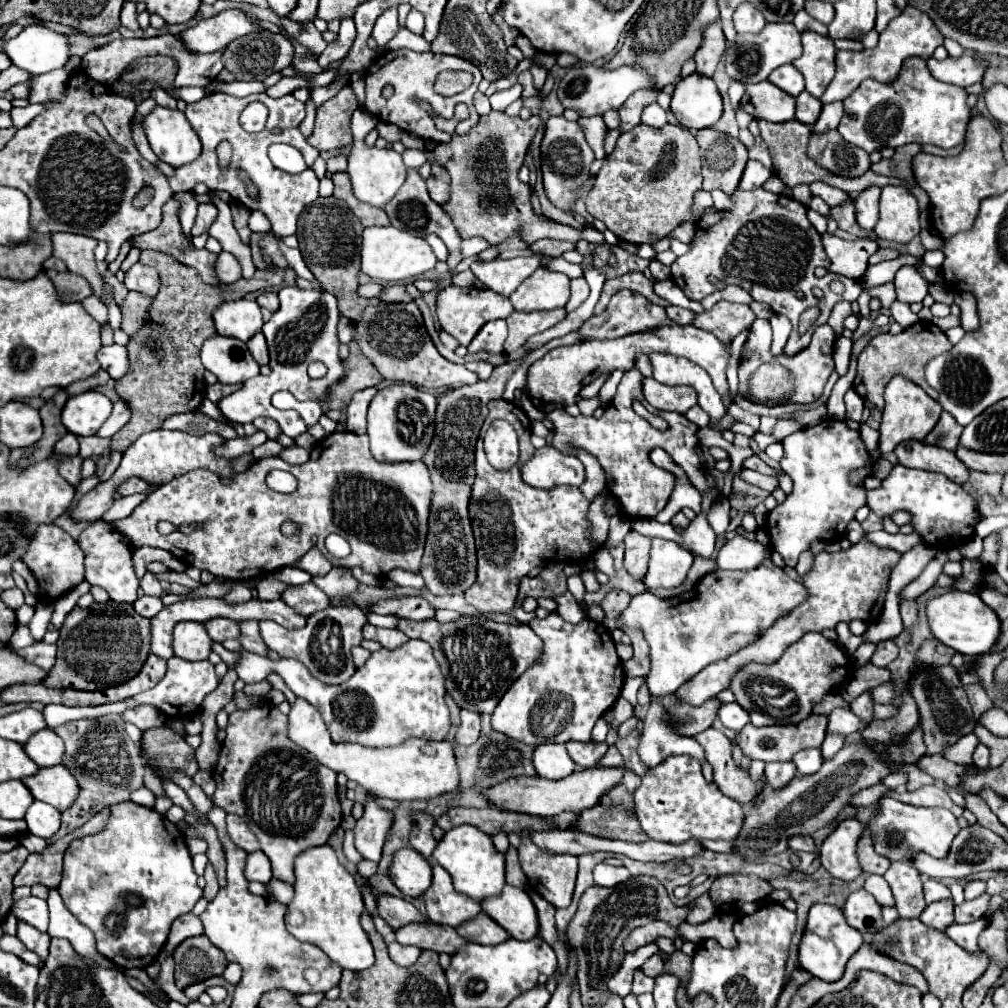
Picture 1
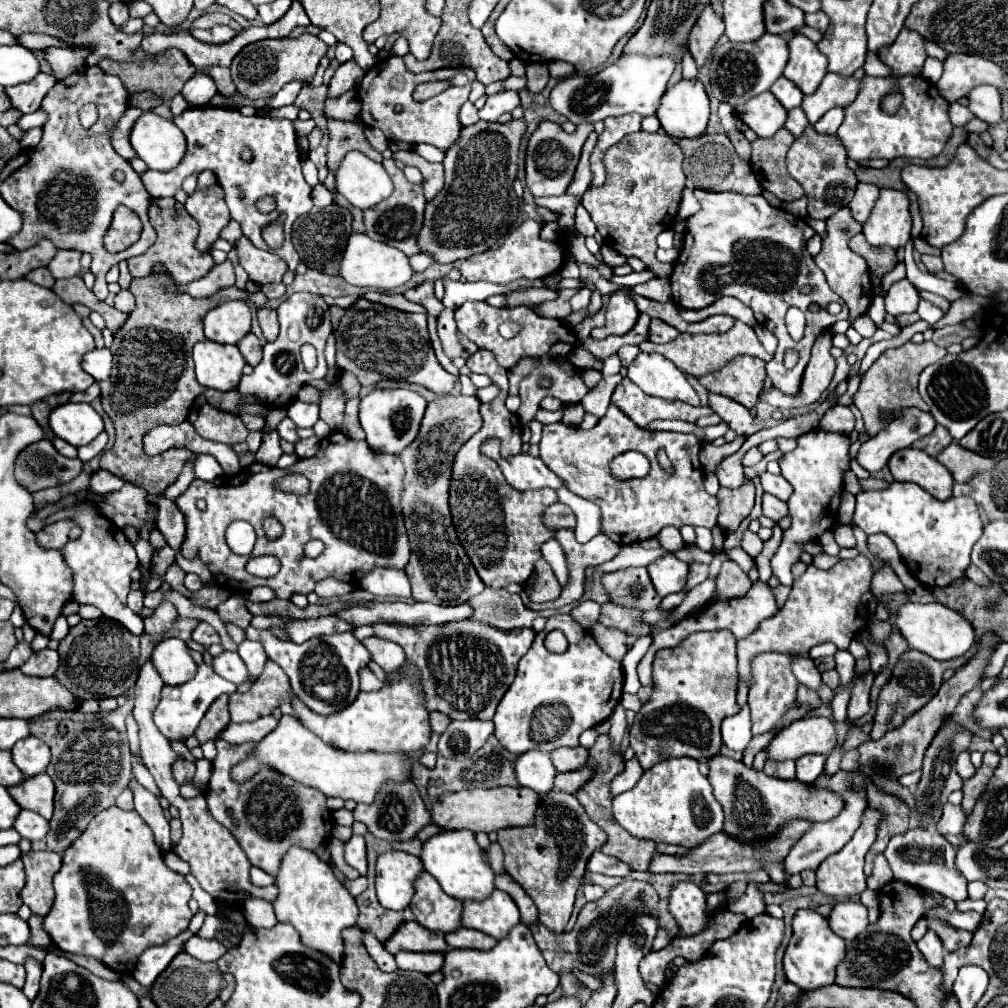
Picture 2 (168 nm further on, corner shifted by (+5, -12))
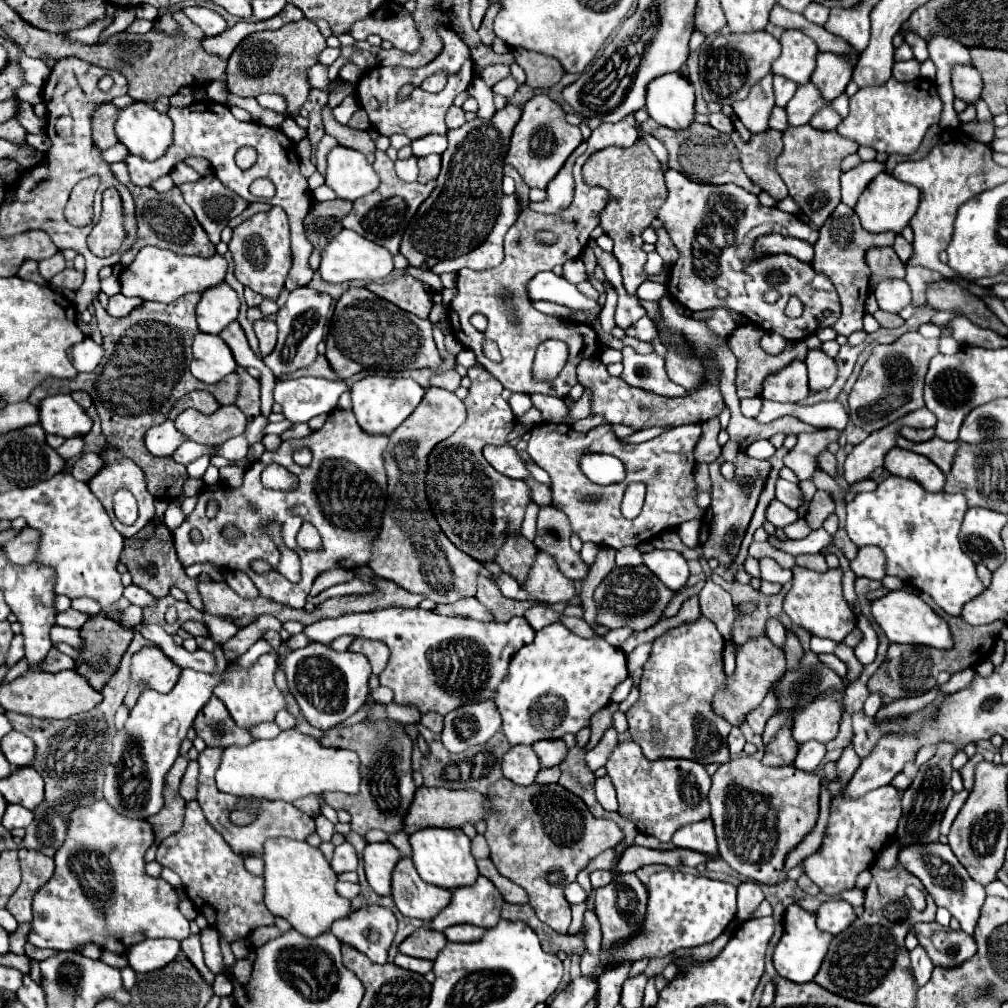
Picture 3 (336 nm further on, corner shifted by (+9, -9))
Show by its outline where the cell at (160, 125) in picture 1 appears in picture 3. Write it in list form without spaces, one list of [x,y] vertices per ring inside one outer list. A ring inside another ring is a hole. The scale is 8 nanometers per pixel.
[[[133,102],[119,110],[115,134],[131,154],[157,160],[173,140],[173,122],[147,102]]]

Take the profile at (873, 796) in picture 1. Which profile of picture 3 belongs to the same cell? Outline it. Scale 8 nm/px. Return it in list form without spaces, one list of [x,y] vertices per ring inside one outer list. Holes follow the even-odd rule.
[[[739,756],[721,764],[711,778],[709,804],[719,856],[735,872],[759,884],[777,884],[787,854],[817,822],[821,776],[815,772],[801,772],[795,766],[773,768],[751,756]]]

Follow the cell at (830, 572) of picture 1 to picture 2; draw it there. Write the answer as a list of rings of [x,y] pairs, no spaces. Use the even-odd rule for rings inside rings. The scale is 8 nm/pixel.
[[[857,555],[855,559],[841,559],[831,569],[817,569],[815,565],[809,565],[807,571],[793,583],[793,589],[789,593],[789,599],[781,607],[781,611],[769,619],[765,619],[759,629],[749,635],[747,639],[737,641],[737,687],[743,683],[751,687],[753,683],[753,655],[759,653],[797,653],[807,655],[813,645],[831,641],[839,649],[847,649],[849,641],[863,633],[869,623],[865,623],[865,617],[869,617],[869,607],[863,603],[863,593],[869,591],[869,581],[873,577],[873,563],[865,555]]]

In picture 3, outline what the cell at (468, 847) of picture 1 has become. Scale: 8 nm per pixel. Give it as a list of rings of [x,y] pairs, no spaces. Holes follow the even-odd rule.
[[[425,828],[417,830],[409,836],[411,844],[411,860],[419,872],[419,876],[441,888],[457,888],[469,886],[477,880],[479,872],[475,866],[475,858],[471,856],[471,840],[463,834],[461,828]]]

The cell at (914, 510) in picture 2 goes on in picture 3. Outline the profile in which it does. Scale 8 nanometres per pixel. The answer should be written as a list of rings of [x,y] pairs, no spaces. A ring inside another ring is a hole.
[[[889,476],[875,492],[861,492],[847,504],[845,530],[859,548],[879,546],[883,550],[887,576],[901,578],[905,584],[929,594],[947,614],[959,616],[961,608],[985,590],[973,560],[961,550],[957,538],[965,512],[963,494],[927,492],[911,478]]]

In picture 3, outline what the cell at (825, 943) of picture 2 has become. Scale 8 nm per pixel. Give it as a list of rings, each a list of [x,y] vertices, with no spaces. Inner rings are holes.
[[[801,906],[787,908],[783,928],[785,928],[783,936],[773,952],[773,966],[775,966],[777,974],[791,982],[811,982],[815,978],[815,974],[819,972],[819,966],[827,954],[827,948],[829,948],[829,942],[833,936],[829,936],[827,932],[821,932],[815,926],[815,914],[803,910]]]

